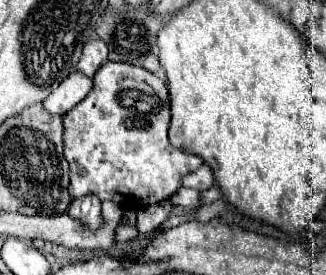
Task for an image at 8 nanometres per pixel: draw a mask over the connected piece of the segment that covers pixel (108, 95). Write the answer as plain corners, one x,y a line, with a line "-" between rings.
105,62
93,78
93,90
81,100
71,114
65,114
65,158
69,162
69,194
73,198
95,194
101,200
113,200
123,210
141,210
151,204
161,204
179,192
183,178
195,172
203,158
185,154
169,142
169,122
171,122
171,100
165,80
141,66

